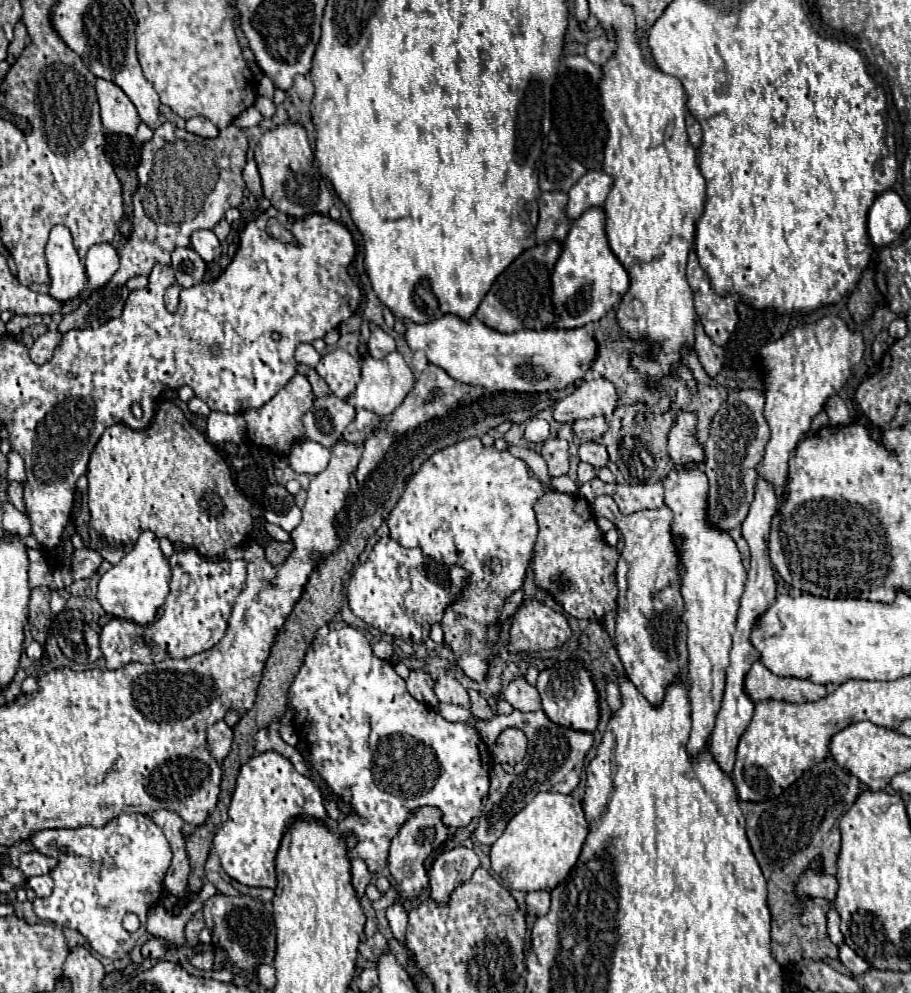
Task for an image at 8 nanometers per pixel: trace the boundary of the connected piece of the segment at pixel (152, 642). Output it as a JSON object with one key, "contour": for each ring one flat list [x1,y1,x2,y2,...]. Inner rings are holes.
{"contour":[[195,549,175,551,169,557,171,563,171,593,163,605,163,615,149,623,137,625,127,619,113,617,101,629,101,651,107,661,107,669,119,669,131,661,157,663,169,657,191,657,195,653,209,651,227,629,227,619,237,595,245,589,247,565,245,559,235,561,205,561]]}

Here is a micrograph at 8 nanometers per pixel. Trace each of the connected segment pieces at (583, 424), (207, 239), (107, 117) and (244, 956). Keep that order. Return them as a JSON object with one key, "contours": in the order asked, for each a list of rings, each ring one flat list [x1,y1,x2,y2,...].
{"contours":[[[593,417,593,419,581,419,573,423,573,431,577,437,585,441,601,441,603,433,609,429,609,421,603,417]],[[195,231,191,235,191,247,201,255,203,261,211,263,221,255,221,245,213,231]],[[97,78,95,91,97,91,99,107,101,107,103,127,109,133,133,137,137,133,137,125,141,123,141,119,131,99,113,81,105,81,101,78]],[[217,893,209,901,203,903,203,917,205,925,213,933,213,943,217,941,229,955,231,963,253,971,255,963,267,963,271,965,275,959,275,925,273,915,269,909,265,909,263,903,255,901,249,895,239,897,227,897]]]}

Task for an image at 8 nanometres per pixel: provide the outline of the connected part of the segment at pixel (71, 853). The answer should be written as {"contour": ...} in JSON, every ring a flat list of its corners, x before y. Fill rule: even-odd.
{"contour":[[121,813,119,817,111,819,103,827,77,827,77,829,45,829,31,837,33,847,43,853,59,859,59,867,51,869,51,877,55,881,55,889,45,899,35,899,33,909,39,919,53,921,55,925,69,927,79,931,85,937,85,943,91,951,107,957,107,959,123,959,129,955,129,951,135,947,137,939,145,933,145,921,147,913,161,901,163,897,163,879,167,873,167,867,171,865,171,845,163,833,161,827,157,827,147,815,141,813],[127,913,135,913,141,921,139,931,127,933,123,929,123,917]]}

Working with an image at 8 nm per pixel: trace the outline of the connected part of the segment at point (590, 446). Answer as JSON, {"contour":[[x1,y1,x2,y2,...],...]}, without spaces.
{"contour":[[583,443,579,447,579,457,581,457,581,461,585,461,593,467,607,467,607,463,609,463,607,449,601,443]]}

